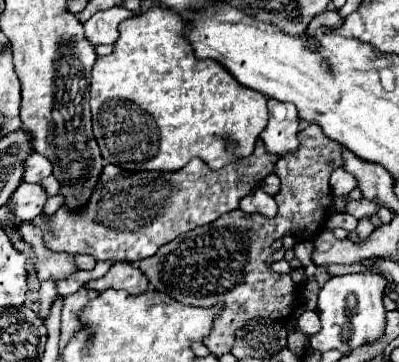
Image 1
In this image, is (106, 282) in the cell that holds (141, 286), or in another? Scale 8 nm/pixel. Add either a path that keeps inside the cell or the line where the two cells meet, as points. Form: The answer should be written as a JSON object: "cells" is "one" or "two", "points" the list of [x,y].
{"cells":"one","points":[[123,286]]}

